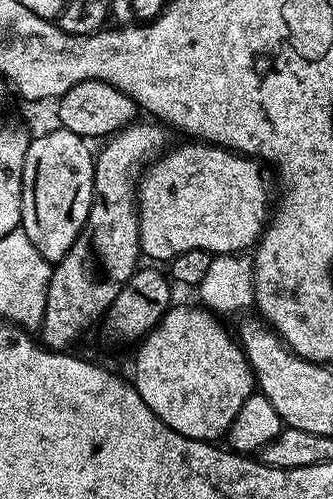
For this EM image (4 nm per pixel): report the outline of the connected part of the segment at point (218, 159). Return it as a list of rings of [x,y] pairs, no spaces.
[[[199,144],[192,145],[193,146],[175,149],[172,147],[166,154],[160,155],[139,178],[139,183],[137,185],[139,251],[144,257],[146,257],[146,259],[147,256],[151,259],[148,261],[159,262],[155,260],[164,260],[164,262],[170,262],[174,260],[175,257],[185,254],[186,252],[205,252],[216,256],[234,256],[236,254],[243,254],[247,252],[245,251],[246,248],[251,250],[258,245],[259,237],[263,235],[265,229],[268,227],[269,217],[273,212],[273,196],[271,200],[271,188],[267,185],[266,178],[263,177],[263,171],[265,171],[264,165],[250,156],[232,152],[226,148],[220,148],[218,146],[202,146]]]

